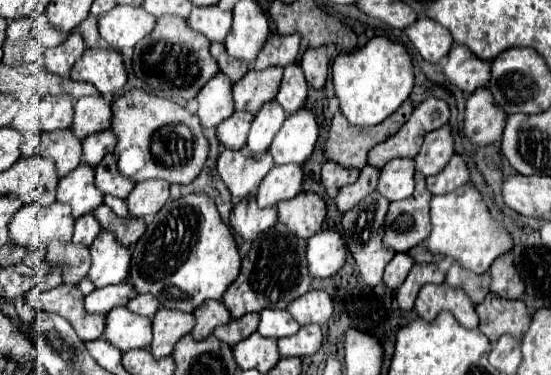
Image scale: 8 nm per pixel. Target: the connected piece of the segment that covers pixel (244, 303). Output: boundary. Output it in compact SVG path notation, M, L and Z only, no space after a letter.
M284 223L272 225L268 231L260 233L248 255L242 259L242 269L238 279L226 289L222 301L226 303L234 319L262 309L286 309L286 299L292 303L312 287L312 277L306 263L306 239L298 239Z

